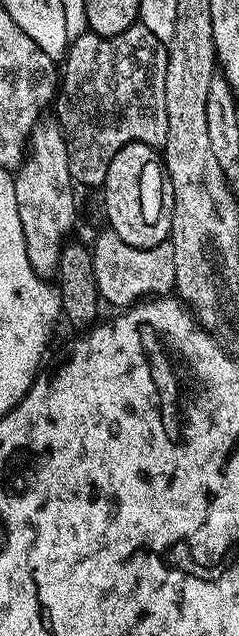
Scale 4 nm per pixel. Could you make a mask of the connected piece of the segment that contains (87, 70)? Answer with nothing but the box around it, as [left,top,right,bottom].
[61,23,169,186]

